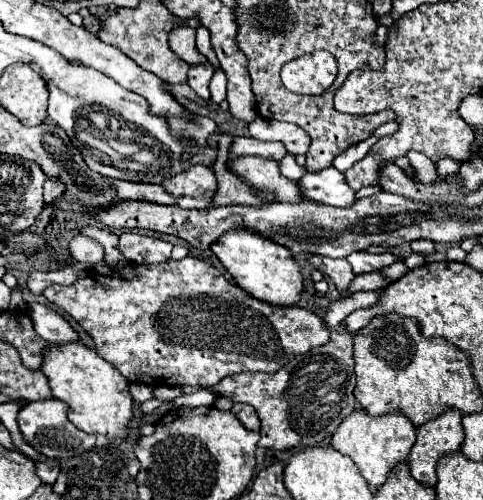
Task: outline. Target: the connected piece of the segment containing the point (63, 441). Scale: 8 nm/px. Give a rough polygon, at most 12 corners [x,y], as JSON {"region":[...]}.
{"region":[[56,399],[28,401],[18,413],[24,439],[66,461],[92,449]]}

